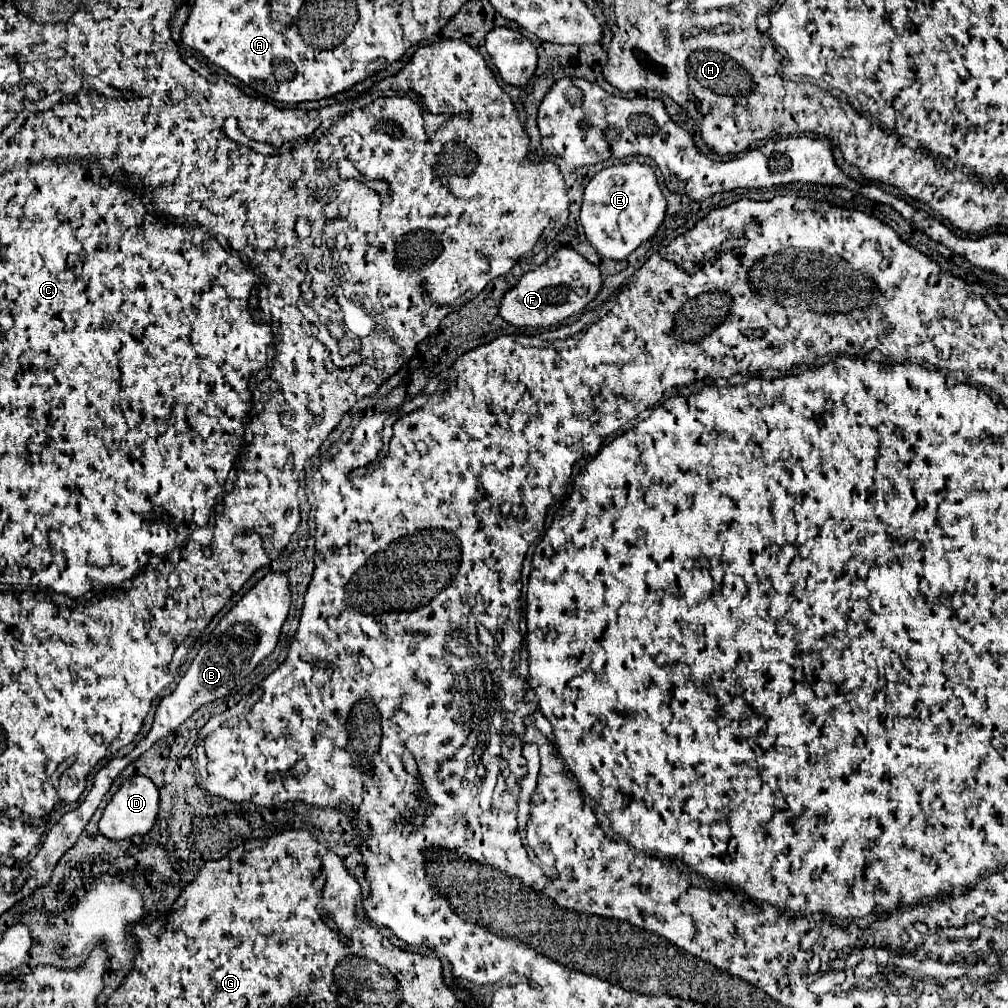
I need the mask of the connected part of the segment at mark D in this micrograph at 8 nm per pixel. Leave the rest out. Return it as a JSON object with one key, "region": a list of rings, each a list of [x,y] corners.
{"region":[[[132,776],[122,782],[120,790],[108,802],[102,818],[100,818],[100,832],[110,840],[122,840],[136,834],[150,832],[158,814],[158,788],[146,776]]]}

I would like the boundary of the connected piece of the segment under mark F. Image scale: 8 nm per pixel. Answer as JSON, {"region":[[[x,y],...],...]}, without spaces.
{"region":[[[560,248],[552,260],[556,266],[544,262],[536,270],[530,270],[520,276],[514,288],[510,288],[498,308],[498,316],[516,328],[546,328],[558,324],[574,314],[578,314],[600,290],[602,276],[600,270],[590,264],[572,248]]]}

